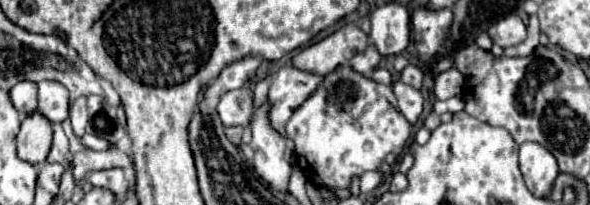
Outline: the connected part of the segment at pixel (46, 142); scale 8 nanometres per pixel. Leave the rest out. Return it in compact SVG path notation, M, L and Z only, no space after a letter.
M34 111L22 121L18 133L18 157L28 163L42 163L52 147L52 123Z

